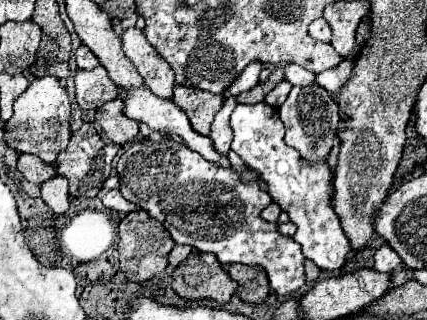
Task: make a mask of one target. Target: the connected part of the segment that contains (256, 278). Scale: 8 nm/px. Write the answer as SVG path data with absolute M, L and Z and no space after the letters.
M233 263L229 267L229 275L231 275L231 279L235 279L239 283L237 295L243 301L247 301L247 303L261 303L261 301L267 299L267 295L269 295L269 281L267 281L267 275L263 273L263 269Z

